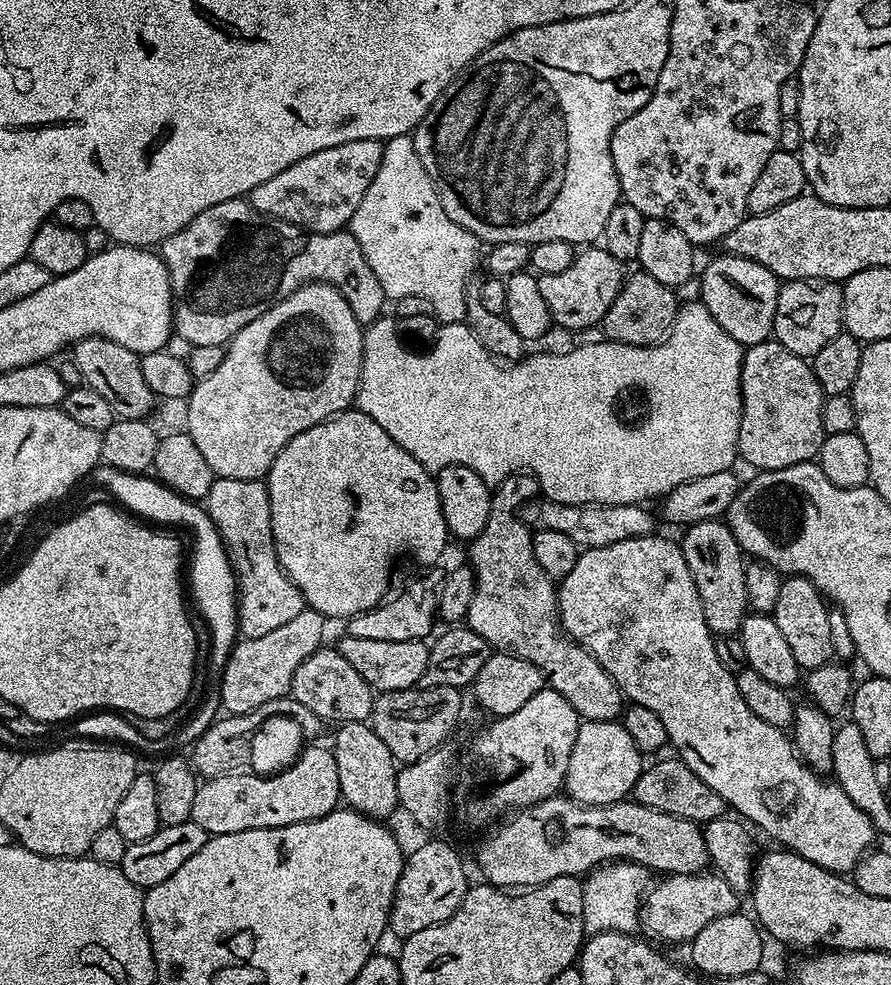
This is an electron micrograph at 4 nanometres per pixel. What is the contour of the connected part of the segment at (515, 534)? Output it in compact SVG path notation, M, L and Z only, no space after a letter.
M526 472L508 476L495 485L490 518L482 534L470 542L470 567L476 574L474 602L466 621L496 652L508 652L538 666L547 687L553 688L585 720L616 720L626 707L626 697L602 670L597 660L581 644L565 636L560 626L560 610L556 607L557 585L538 566L532 545L533 529L520 519L518 510L527 500L541 495L540 483Z

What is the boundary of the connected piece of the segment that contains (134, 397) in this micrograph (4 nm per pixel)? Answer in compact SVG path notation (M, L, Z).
M91 336L85 340L76 341L71 349L70 358L81 371L83 383L89 388L98 390L98 394L102 394L102 398L110 402L119 419L142 420L151 417L151 412L153 415L158 397L146 384L146 377L142 374L140 365L140 356L137 353L126 350L126 346L118 346L118 342L110 342L101 336Z

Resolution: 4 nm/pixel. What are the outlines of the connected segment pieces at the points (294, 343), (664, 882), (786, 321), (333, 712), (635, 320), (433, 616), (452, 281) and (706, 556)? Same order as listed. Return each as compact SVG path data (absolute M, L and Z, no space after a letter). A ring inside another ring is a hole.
M323 282L294 290L294 294L266 309L254 322L242 326L236 337L228 341L218 370L196 380L187 398L190 410L187 434L194 438L213 477L264 480L274 458L278 458L290 438L349 411L360 385L363 349L364 328L354 318L350 302L335 286Z
M705 870L694 874L682 874L681 876L665 875L657 880L660 881L657 884L655 881L642 897L638 920L643 927L645 924L660 940L691 942L698 934L698 930L702 930L702 926L710 926L710 922L714 922L714 918L722 918L726 914L737 911L738 894L715 871Z
M789 280L781 283L772 336L786 350L811 358L844 326L844 289L834 280Z
M329 646L320 647L317 652L310 654L298 670L294 670L294 682L290 693L293 700L302 702L302 706L314 710L322 722L336 720L335 722L347 722L350 720L367 721L372 714L374 693L372 687L342 658L342 654L335 648Z
M642 270L629 275L624 281L618 298L606 310L602 321L603 330L607 339L613 340L615 344L629 344L630 346L642 346L648 348L652 344L658 344L667 336L672 328L678 307L677 293L668 288L658 278L650 278Z
M436 570L425 572L428 573L425 576L418 577L413 584L406 585L396 597L393 595L377 604L375 608L366 610L357 616L348 617L346 621L347 635L354 638L377 640L377 642L427 641L433 635L432 627L438 624L442 576L441 573L436 573Z
M411 135L395 136L383 141L383 145L382 166L378 166L370 190L366 190L352 215L352 236L362 246L362 254L366 254L366 262L370 262L370 270L382 282L389 301L430 298L432 311L441 325L461 323L472 271L476 259L482 256L481 241L446 214Z
M723 519L703 520L683 529L684 540L679 541L690 566L690 578L698 590L702 602L702 614L706 614L706 626L716 636L735 636L740 631L744 617L750 609L746 598L746 557Z

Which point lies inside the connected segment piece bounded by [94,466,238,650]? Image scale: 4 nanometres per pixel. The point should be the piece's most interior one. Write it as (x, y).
(213, 584)

